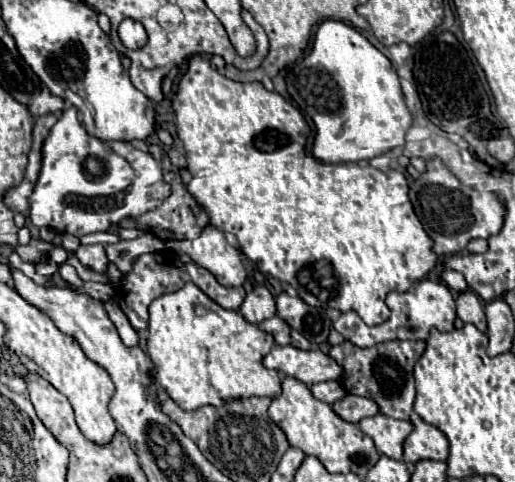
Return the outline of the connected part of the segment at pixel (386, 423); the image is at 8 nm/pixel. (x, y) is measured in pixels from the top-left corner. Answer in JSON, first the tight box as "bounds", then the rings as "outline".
{"bounds":[357,414,413,460],"outline":[[[377,414],[361,420],[357,426],[373,438],[381,454],[393,460],[403,460],[403,442],[413,432],[413,424],[409,420],[395,420],[385,414]]]}

